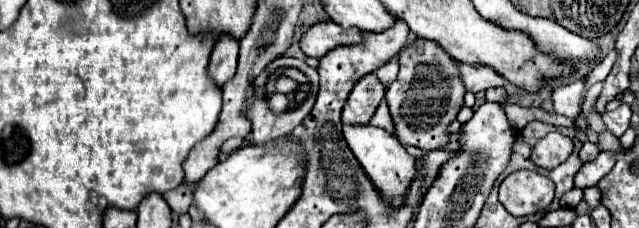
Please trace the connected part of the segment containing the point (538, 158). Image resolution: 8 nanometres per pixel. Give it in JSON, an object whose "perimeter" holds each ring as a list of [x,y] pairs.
{"perimeter":[[[548,133],[542,137],[536,147],[532,149],[532,163],[536,163],[542,169],[552,169],[554,165],[568,159],[573,151],[573,141],[562,133]]]}

